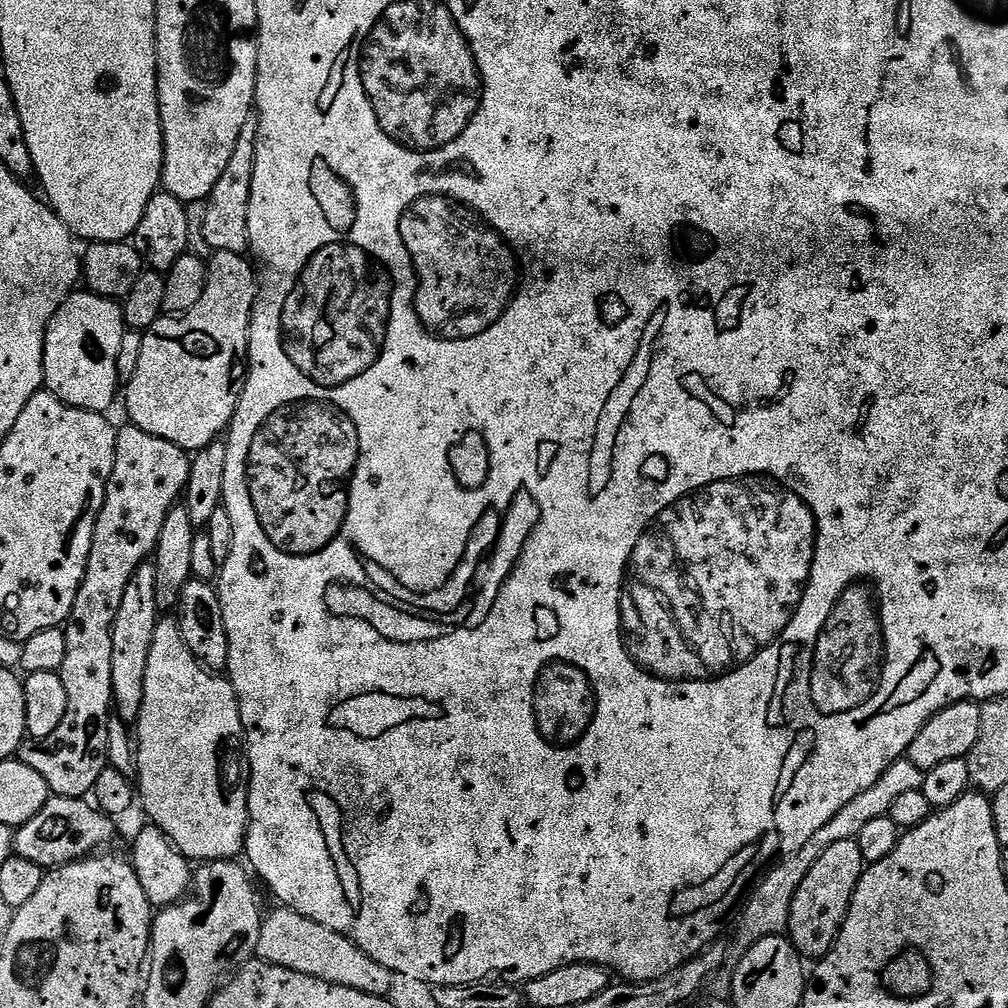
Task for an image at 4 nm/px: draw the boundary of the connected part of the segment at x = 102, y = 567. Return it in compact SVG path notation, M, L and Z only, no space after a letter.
M131 422L125 425L125 428L121 427L116 434L114 470L108 479L104 505L96 519L86 574L64 628L66 662L62 662L59 673L62 686L66 686L66 718L62 718L62 726L58 726L58 730L54 730L50 738L35 741L31 745L33 748L21 747L18 753L22 763L30 766L30 770L38 770L38 774L46 778L51 795L75 800L87 797L94 782L98 782L98 777L102 775L102 770L109 768L106 742L110 738L110 722L114 718L110 670L112 623L118 614L118 606L122 606L126 582L130 582L130 574L134 574L134 570L138 570L138 566L155 553L158 534L162 534L162 522L166 522L166 514L170 514L170 510L177 507L178 501L183 497L190 474L190 456L184 449L154 434L146 434L146 430L137 428Z

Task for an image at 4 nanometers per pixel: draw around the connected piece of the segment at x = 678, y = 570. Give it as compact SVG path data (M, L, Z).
M725 478L714 482L709 486L701 487L699 492L693 492L690 496L683 496L683 498L676 504L672 504L659 516L657 520L652 521L647 532L641 536L638 546L634 546L634 554L630 561L630 592L633 592L632 600L636 604L631 604L628 598L621 599L620 602L620 623L624 626L624 639L628 646L628 651L636 658L637 664L641 666L653 666L652 664L660 664L654 668L655 675L662 680L670 680L679 682L681 680L715 680L718 676L723 676L726 672L731 672L733 668L739 668L741 664L748 660L753 660L767 644L773 644L774 641L780 639L782 630L786 630L786 626L792 621L792 616L796 612L796 607L800 604L800 599L804 593L804 588L808 584L810 578L810 570L814 562L814 550L816 549L816 542L818 539L818 525L816 523L816 516L813 515L812 509L809 508L808 503L796 492L787 490L780 490L780 493L771 492L768 488L759 488L759 483L745 482L740 478Z

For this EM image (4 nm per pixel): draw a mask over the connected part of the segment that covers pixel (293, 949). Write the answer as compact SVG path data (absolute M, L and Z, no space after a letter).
M276 906L269 916L267 913L263 917L256 956L270 964L331 980L334 984L375 996L387 997L394 981L393 973L386 966L374 962L374 958L357 948L348 937L283 906Z

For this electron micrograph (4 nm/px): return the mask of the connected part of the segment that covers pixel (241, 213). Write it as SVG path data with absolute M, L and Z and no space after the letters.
M249 118L246 126L242 126L242 134L238 134L238 146L234 146L234 154L230 154L230 163L226 165L226 170L222 170L218 186L214 186L206 201L206 242L212 247L213 252L244 254L249 251L248 215L255 161L256 120Z

